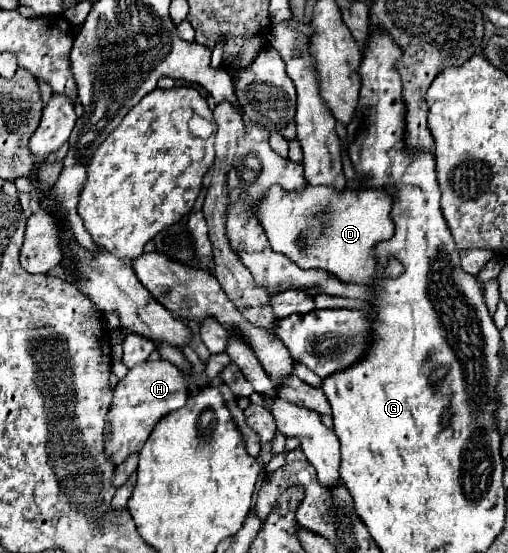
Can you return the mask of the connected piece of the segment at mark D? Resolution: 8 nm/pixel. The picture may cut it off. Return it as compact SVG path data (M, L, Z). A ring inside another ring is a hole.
M273 186L263 200L257 206L259 210L259 222L265 228L265 234L271 242L271 248L275 252L281 252L285 256L289 256L299 268L321 268L331 272L333 276L337 276L343 282L355 282L355 284L369 284L371 278L375 276L377 264L373 258L373 246L377 242L389 240L393 236L393 222L391 222L391 200L385 192L377 192L377 190L351 190L345 188L343 192L331 190L327 186L307 186L303 192L285 192L279 186ZM303 234L307 238L307 246L305 250L301 250L295 244L295 238Z

